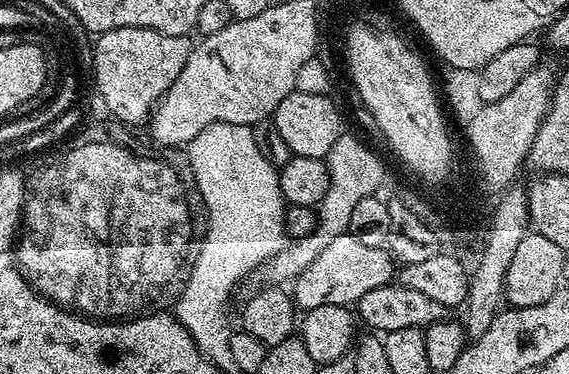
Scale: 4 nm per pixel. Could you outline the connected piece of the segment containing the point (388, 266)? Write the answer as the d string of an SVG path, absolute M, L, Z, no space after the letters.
M350 234L334 238L306 270L297 276L290 288L290 295L296 302L297 309L307 310L323 304L334 306L352 306L362 298L362 294L374 290L383 284L393 283L392 264L394 256L387 247L365 246Z

